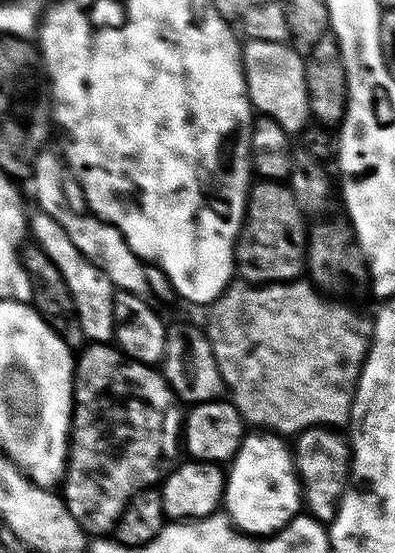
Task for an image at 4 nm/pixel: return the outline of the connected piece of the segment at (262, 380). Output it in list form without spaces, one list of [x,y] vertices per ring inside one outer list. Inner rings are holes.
[[[233,282],[212,301],[207,312],[206,335],[212,343],[227,395],[249,425],[277,434],[297,434],[316,425],[340,426],[344,419],[349,419],[366,355],[360,348],[360,324],[356,324],[356,336],[348,336],[348,344],[344,344],[340,324],[336,324],[336,332],[320,332],[328,320],[352,320],[352,316],[348,316],[348,312],[336,312],[336,308],[330,306],[324,308],[324,298],[311,283],[305,288],[296,288],[291,282]],[[332,360],[336,360],[336,376],[332,376]]]

